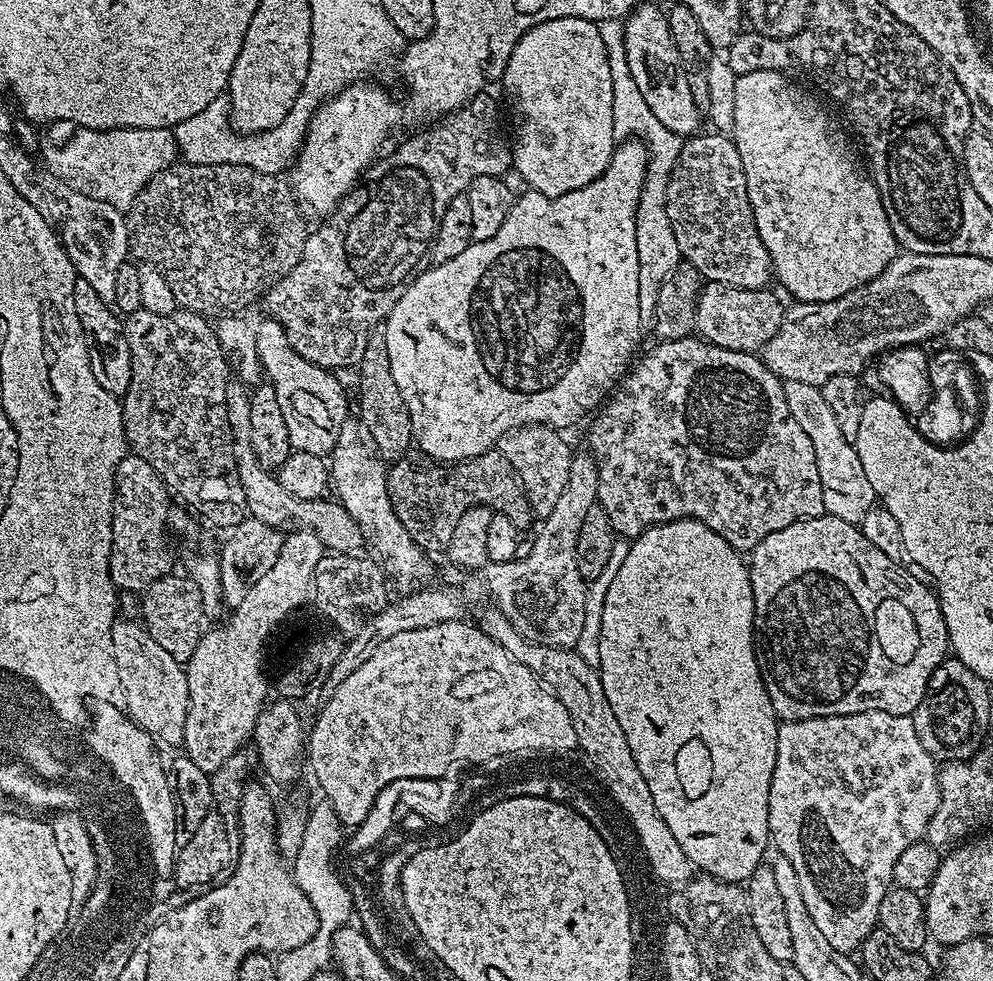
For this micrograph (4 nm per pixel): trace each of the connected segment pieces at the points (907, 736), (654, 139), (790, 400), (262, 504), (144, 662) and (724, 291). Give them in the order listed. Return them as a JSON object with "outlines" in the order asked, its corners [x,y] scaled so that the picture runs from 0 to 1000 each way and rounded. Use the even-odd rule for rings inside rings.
{"outlines":[[[[869,726],[855,730],[821,730],[811,734],[792,734],[783,744],[783,760],[779,789],[775,797],[773,810],[773,850],[780,867],[784,872],[796,875],[800,887],[804,891],[804,903],[808,903],[808,916],[812,918],[812,928],[816,928],[816,936],[828,948],[828,953],[840,968],[861,971],[867,960],[883,945],[886,936],[888,915],[894,910],[900,889],[900,879],[904,879],[908,866],[912,862],[920,862],[932,855],[937,834],[941,834],[941,826],[945,826],[947,817],[947,793],[944,776],[939,774],[924,756],[924,744],[920,744],[917,730],[892,728],[891,726]]],[[[605,23],[604,34],[606,44],[610,47],[610,55],[614,59],[614,84],[618,88],[620,138],[624,141],[647,141],[650,151],[653,153],[653,172],[640,215],[645,333],[653,336],[658,333],[660,328],[660,309],[663,306],[663,298],[671,283],[687,266],[683,247],[679,247],[679,234],[675,230],[675,221],[671,219],[673,183],[677,180],[677,174],[685,156],[687,140],[682,135],[671,133],[671,128],[667,128],[667,124],[663,124],[663,120],[659,120],[659,112],[655,112],[655,108],[651,108],[651,100],[647,100],[647,96],[642,96],[642,88],[638,88],[638,75],[634,75],[634,67],[630,63],[627,23]]],[[[789,388],[792,402],[792,414],[796,414],[796,422],[800,422],[800,430],[808,434],[812,446],[816,446],[816,455],[820,455],[820,467],[824,471],[824,487],[828,487],[828,512],[833,525],[848,528],[848,532],[865,535],[868,528],[872,528],[874,521],[883,513],[880,495],[876,495],[876,487],[872,487],[872,479],[868,479],[868,467],[864,467],[864,459],[859,450],[848,443],[848,437],[840,427],[832,406],[828,406],[825,394],[816,389]]],[[[249,451],[239,452],[236,457],[238,467],[238,478],[240,479],[240,487],[244,491],[244,499],[248,504],[248,516],[250,517],[249,525],[260,532],[266,532],[269,536],[276,537],[281,540],[289,539],[293,536],[295,539],[311,538],[316,544],[320,544],[320,548],[326,555],[327,560],[331,564],[353,563],[362,564],[366,555],[369,555],[367,542],[363,539],[361,532],[352,526],[349,520],[344,517],[337,509],[323,508],[320,510],[305,510],[304,508],[296,508],[296,504],[292,504],[292,499],[288,499],[284,495],[284,491],[271,478],[265,477],[260,471],[260,467],[256,463],[253,453]]],[[[121,630],[113,637],[113,666],[115,679],[119,679],[119,705],[125,708],[124,721],[134,736],[156,751],[162,759],[180,759],[185,752],[189,723],[189,687],[186,678],[171,671],[171,667],[167,667],[167,663],[163,663],[163,659],[151,650],[144,635],[134,632]]],[[[713,287],[708,291],[703,304],[700,337],[714,351],[722,351],[731,357],[761,361],[771,353],[771,349],[775,349],[775,345],[779,345],[779,340],[783,340],[791,317],[791,311],[789,309],[785,311],[784,304],[773,294],[751,296],[750,294],[740,294],[734,290]]]]}

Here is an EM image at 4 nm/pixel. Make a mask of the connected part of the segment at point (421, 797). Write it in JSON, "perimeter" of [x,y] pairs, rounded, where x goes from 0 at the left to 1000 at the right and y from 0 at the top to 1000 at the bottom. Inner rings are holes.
{"perimeter":[[[450,791],[441,794],[425,794],[425,793],[401,793],[397,797],[393,797],[386,802],[380,809],[377,821],[373,824],[373,829],[365,836],[359,845],[351,851],[349,855],[349,863],[359,861],[367,861],[384,853],[387,843],[394,846],[398,845],[399,838],[393,834],[393,826],[399,835],[405,836],[409,832],[420,830],[421,834],[430,835],[434,841],[443,842],[443,840],[451,839],[461,820],[461,809],[463,807],[462,799],[457,795],[458,792]]]}

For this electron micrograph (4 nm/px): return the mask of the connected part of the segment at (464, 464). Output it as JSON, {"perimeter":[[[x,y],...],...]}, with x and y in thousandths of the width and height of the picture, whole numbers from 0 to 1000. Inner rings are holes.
{"perimeter":[[[492,459],[472,469],[464,469],[454,475],[436,475],[430,468],[408,467],[398,470],[390,478],[391,503],[401,524],[401,532],[409,536],[413,548],[432,565],[450,564],[453,547],[461,528],[481,515],[489,515],[495,521],[510,524],[520,538],[530,540],[538,530],[536,515],[526,487],[503,459]]]}

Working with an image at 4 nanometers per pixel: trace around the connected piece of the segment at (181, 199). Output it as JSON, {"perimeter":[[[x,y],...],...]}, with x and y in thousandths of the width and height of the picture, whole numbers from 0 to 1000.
{"perimeter":[[[178,165],[171,168],[167,173],[163,173],[163,177],[155,177],[155,181],[151,181],[151,186],[147,186],[147,190],[141,195],[139,202],[135,202],[135,206],[129,211],[127,223],[129,226],[129,256],[132,264],[141,269],[155,271],[155,275],[159,275],[159,279],[163,279],[163,283],[167,283],[171,296],[175,296],[175,304],[182,315],[202,320],[213,320],[217,314],[242,316],[238,314],[246,314],[249,310],[256,309],[257,306],[259,309],[267,298],[272,297],[281,285],[288,283],[288,279],[292,279],[292,275],[296,275],[296,271],[300,271],[300,267],[305,265],[308,256],[308,235],[306,236],[306,224],[302,221],[303,209],[296,199],[293,187],[289,182],[282,182],[286,181],[278,177],[274,179],[267,175],[261,175],[252,169],[243,167],[199,169],[198,167]]]}

